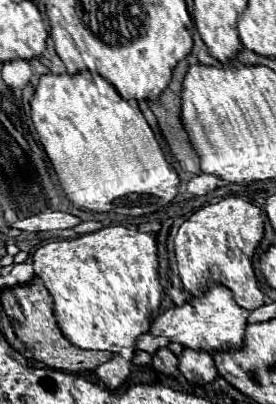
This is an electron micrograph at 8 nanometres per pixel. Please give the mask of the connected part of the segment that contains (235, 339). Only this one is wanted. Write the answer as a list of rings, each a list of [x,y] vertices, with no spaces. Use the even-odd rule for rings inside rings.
[[[210,286],[210,290],[198,298],[188,300],[182,306],[172,306],[168,308],[164,314],[160,314],[152,328],[150,334],[154,336],[166,336],[172,342],[178,342],[186,348],[194,348],[194,350],[204,350],[208,354],[220,352],[220,350],[236,350],[242,346],[244,342],[244,328],[246,328],[246,320],[248,320],[248,310],[240,308],[230,290],[226,286]]]

